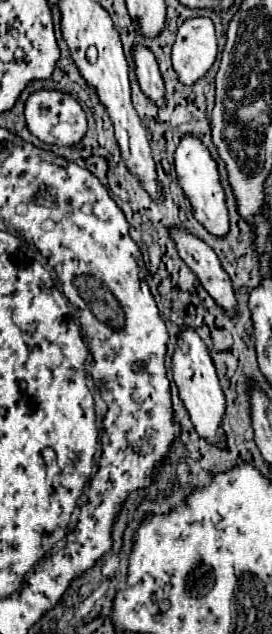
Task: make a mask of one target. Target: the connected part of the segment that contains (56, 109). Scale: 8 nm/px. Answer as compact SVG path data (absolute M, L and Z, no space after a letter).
M40 90L34 92L26 102L26 124L28 130L42 142L54 146L74 146L86 136L86 114L82 106L66 92L58 90Z

